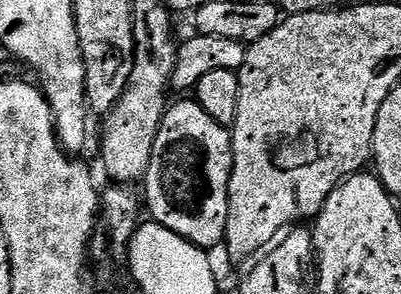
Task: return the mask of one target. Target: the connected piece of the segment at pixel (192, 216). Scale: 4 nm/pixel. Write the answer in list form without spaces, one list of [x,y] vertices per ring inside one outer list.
[[[195,99],[188,101],[180,101],[169,104],[168,112],[165,113],[160,130],[158,131],[158,139],[154,139],[154,155],[150,155],[150,167],[146,171],[142,182],[142,197],[146,202],[146,209],[150,212],[151,220],[157,221],[162,227],[166,227],[170,231],[174,231],[178,235],[182,235],[182,239],[186,239],[190,243],[200,246],[205,251],[212,251],[212,248],[218,246],[224,240],[224,232],[226,231],[226,219],[228,218],[228,188],[230,187],[230,175],[232,174],[232,135],[225,126],[219,125],[214,119],[210,119],[210,115],[206,115],[206,111],[196,102]]]

